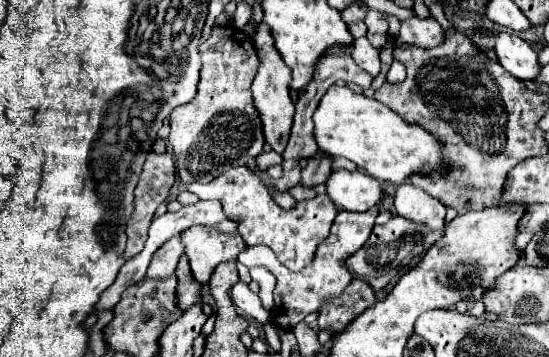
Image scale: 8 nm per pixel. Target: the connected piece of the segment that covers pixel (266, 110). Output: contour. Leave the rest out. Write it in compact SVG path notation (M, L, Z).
M259 24L259 30L255 36L255 50L257 50L261 64L259 64L257 76L253 80L253 104L255 104L261 124L263 124L265 142L271 144L271 148L281 154L287 146L287 140L291 134L291 122L293 122L293 114L295 114L295 104L289 96L289 68L279 58L279 52L275 50L275 46L271 42L271 34L269 34L267 26L263 26L263 24Z

